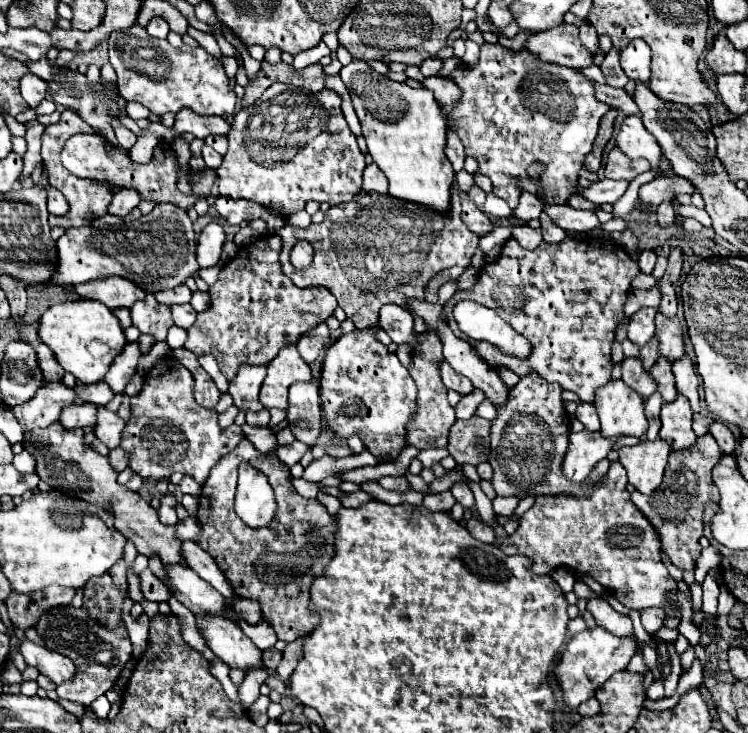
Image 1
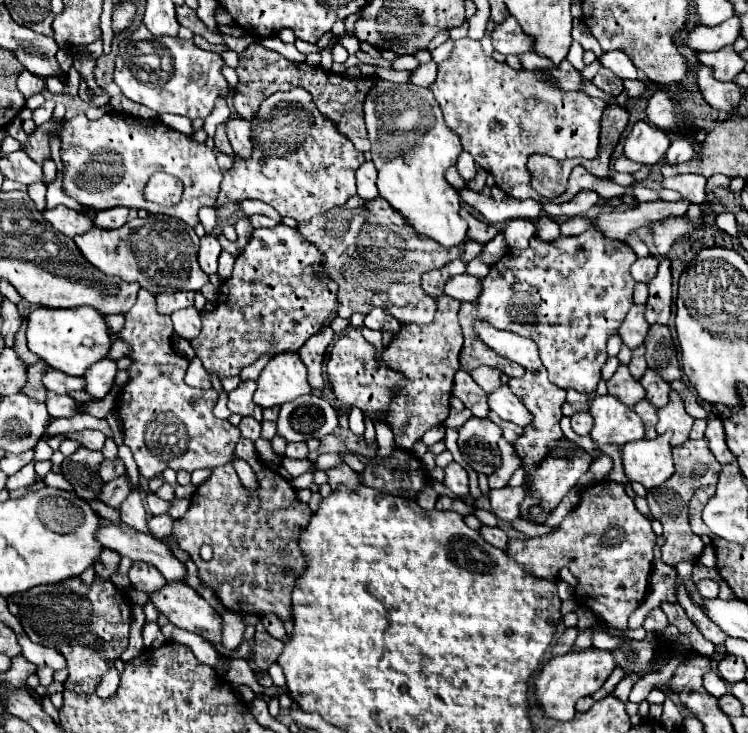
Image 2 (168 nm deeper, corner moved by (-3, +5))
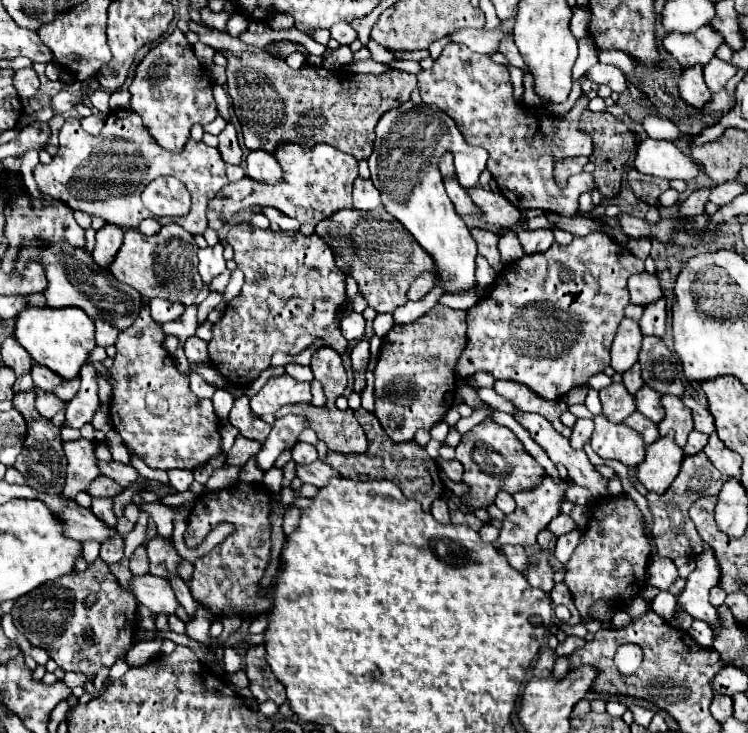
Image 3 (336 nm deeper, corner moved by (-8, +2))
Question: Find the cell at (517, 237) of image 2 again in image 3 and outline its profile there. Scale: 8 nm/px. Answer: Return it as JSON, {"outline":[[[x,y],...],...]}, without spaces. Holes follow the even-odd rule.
{"outline":[[[512,229],[502,233],[502,237],[500,237],[500,253],[502,253],[504,263],[514,263],[516,259],[520,259],[524,255],[524,247],[520,243],[520,237]]]}

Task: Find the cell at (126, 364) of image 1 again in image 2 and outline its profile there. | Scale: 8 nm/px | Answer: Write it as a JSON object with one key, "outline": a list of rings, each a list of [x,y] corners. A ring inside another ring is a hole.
{"outline":[[[99,360],[97,364],[91,364],[91,368],[87,368],[85,372],[85,392],[93,398],[103,398],[111,386],[113,386],[113,380],[115,380],[115,372],[117,372],[117,366],[115,366],[115,360]]]}

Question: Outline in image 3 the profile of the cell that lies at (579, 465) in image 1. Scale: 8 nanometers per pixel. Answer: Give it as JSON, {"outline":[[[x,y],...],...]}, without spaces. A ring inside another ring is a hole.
{"outline":[[[546,475],[542,479],[540,487],[534,487],[532,491],[520,491],[520,493],[516,493],[516,495],[514,495],[516,511],[510,513],[510,515],[506,515],[496,545],[504,545],[504,543],[522,545],[522,547],[534,545],[534,543],[536,543],[536,535],[538,535],[542,529],[546,529],[546,525],[548,525],[556,515],[560,515],[560,507],[562,507],[562,503],[564,503],[564,493],[566,493],[568,487],[570,487],[568,481],[556,483],[552,477]]]}

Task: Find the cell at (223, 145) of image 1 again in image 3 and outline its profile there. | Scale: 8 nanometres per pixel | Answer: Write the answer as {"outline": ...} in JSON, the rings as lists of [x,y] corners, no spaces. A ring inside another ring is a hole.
{"outline":[[[232,123],[226,125],[226,129],[218,135],[220,139],[220,145],[218,145],[218,151],[222,155],[222,159],[226,163],[232,163],[232,165],[238,165],[242,161],[242,149],[238,145],[238,137],[236,137],[236,129]]]}

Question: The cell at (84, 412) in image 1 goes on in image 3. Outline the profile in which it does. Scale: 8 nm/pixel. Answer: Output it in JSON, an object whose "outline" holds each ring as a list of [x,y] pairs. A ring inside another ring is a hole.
{"outline":[[[36,391],[36,409],[38,409],[38,413],[42,415],[42,417],[46,417],[46,419],[52,419],[58,411],[62,411],[64,409],[64,401],[62,399],[58,399],[54,393],[48,393],[48,391]]]}

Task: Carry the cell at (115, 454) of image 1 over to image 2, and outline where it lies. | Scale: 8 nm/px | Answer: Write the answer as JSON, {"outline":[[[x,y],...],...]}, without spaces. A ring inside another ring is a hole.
{"outline":[[[103,460],[101,468],[99,468],[99,476],[101,476],[103,482],[109,482],[109,480],[121,476],[123,472],[125,472],[125,464],[121,460],[115,460],[115,462],[113,460]]]}

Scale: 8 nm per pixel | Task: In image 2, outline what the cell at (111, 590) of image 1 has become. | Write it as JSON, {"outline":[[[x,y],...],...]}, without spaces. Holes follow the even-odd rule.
{"outline":[[[103,548],[101,554],[99,554],[99,558],[95,560],[95,566],[93,566],[93,568],[95,568],[95,574],[97,574],[97,576],[107,576],[107,578],[111,578],[111,574],[117,572],[119,560],[121,560],[121,556],[119,556],[117,552],[111,552],[111,550]]]}

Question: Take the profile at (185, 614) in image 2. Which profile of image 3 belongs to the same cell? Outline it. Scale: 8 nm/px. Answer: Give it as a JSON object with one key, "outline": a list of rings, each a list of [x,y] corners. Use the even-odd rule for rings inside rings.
{"outline":[[[154,575],[132,577],[130,591],[138,599],[138,603],[148,607],[156,615],[160,615],[160,613],[174,615],[176,609],[180,607],[178,599],[174,595],[174,589],[162,577],[154,577]]]}

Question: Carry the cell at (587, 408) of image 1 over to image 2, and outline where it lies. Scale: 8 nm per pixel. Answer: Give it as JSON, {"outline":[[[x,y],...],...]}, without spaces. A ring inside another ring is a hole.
{"outline":[[[577,412],[571,416],[571,428],[579,436],[587,436],[591,432],[591,414],[589,412]]]}

